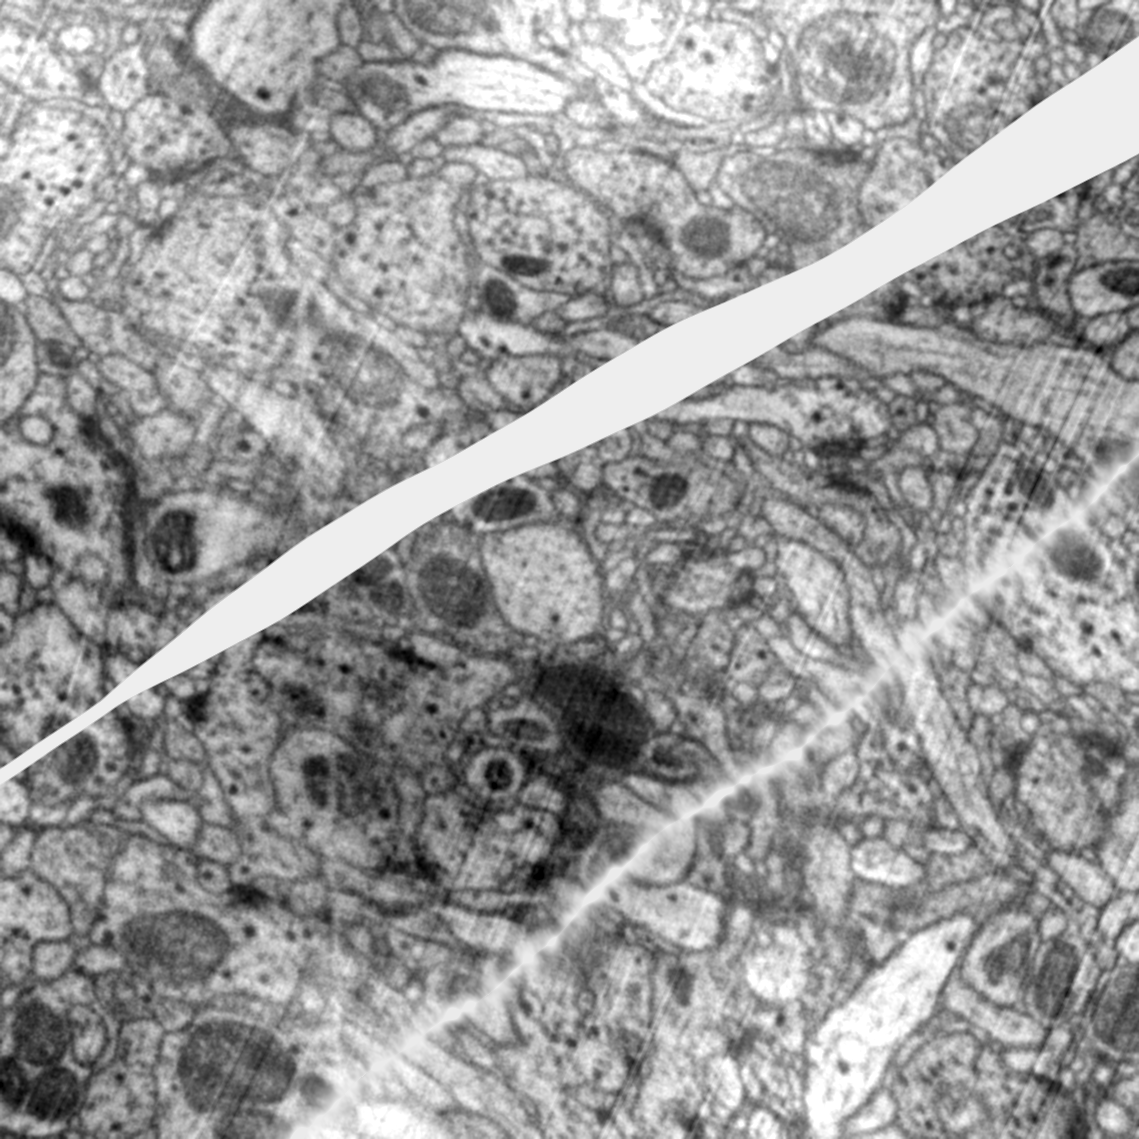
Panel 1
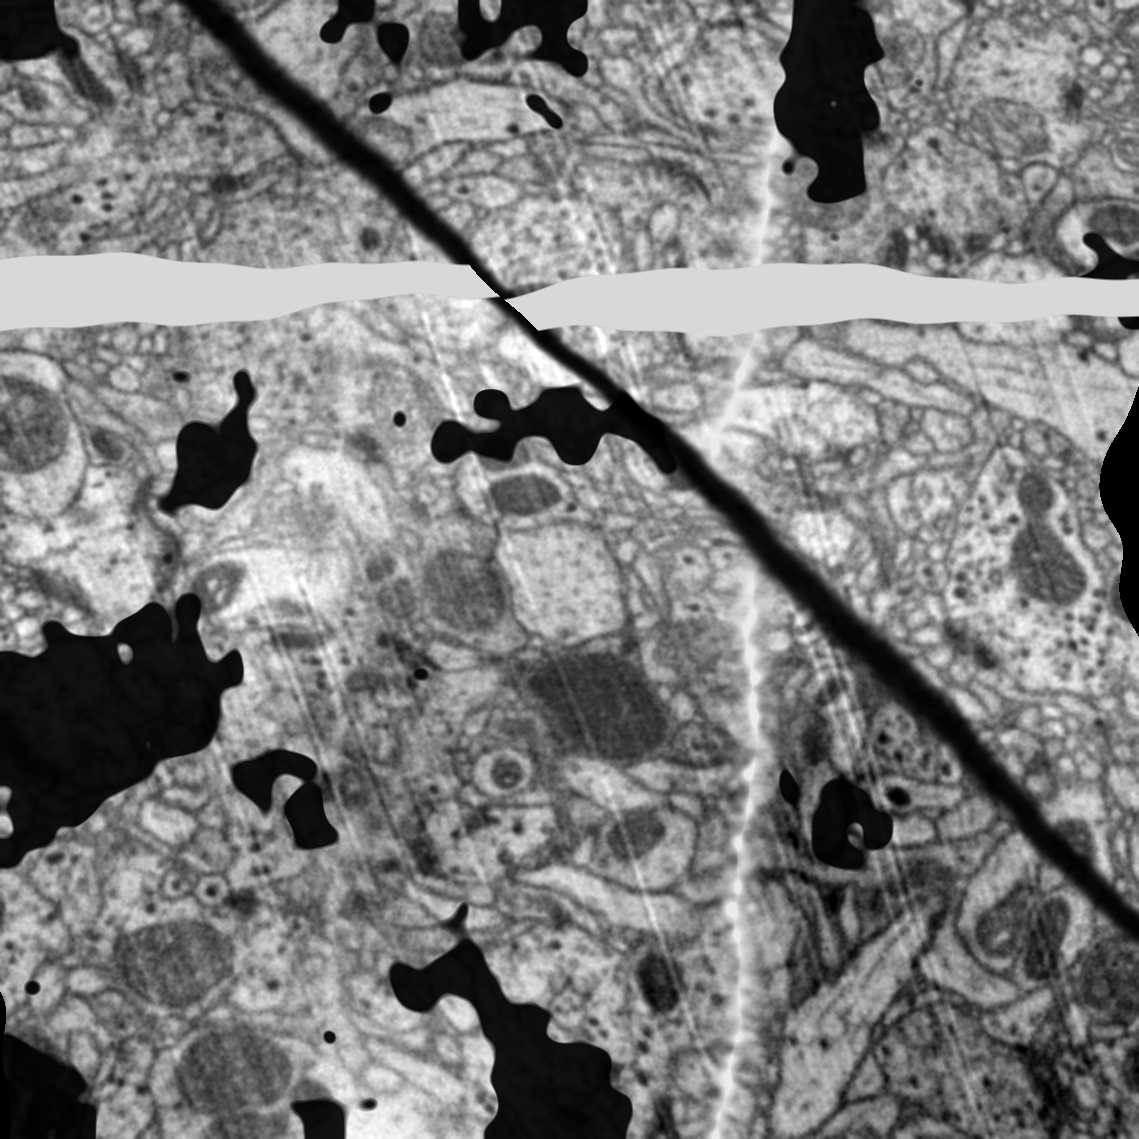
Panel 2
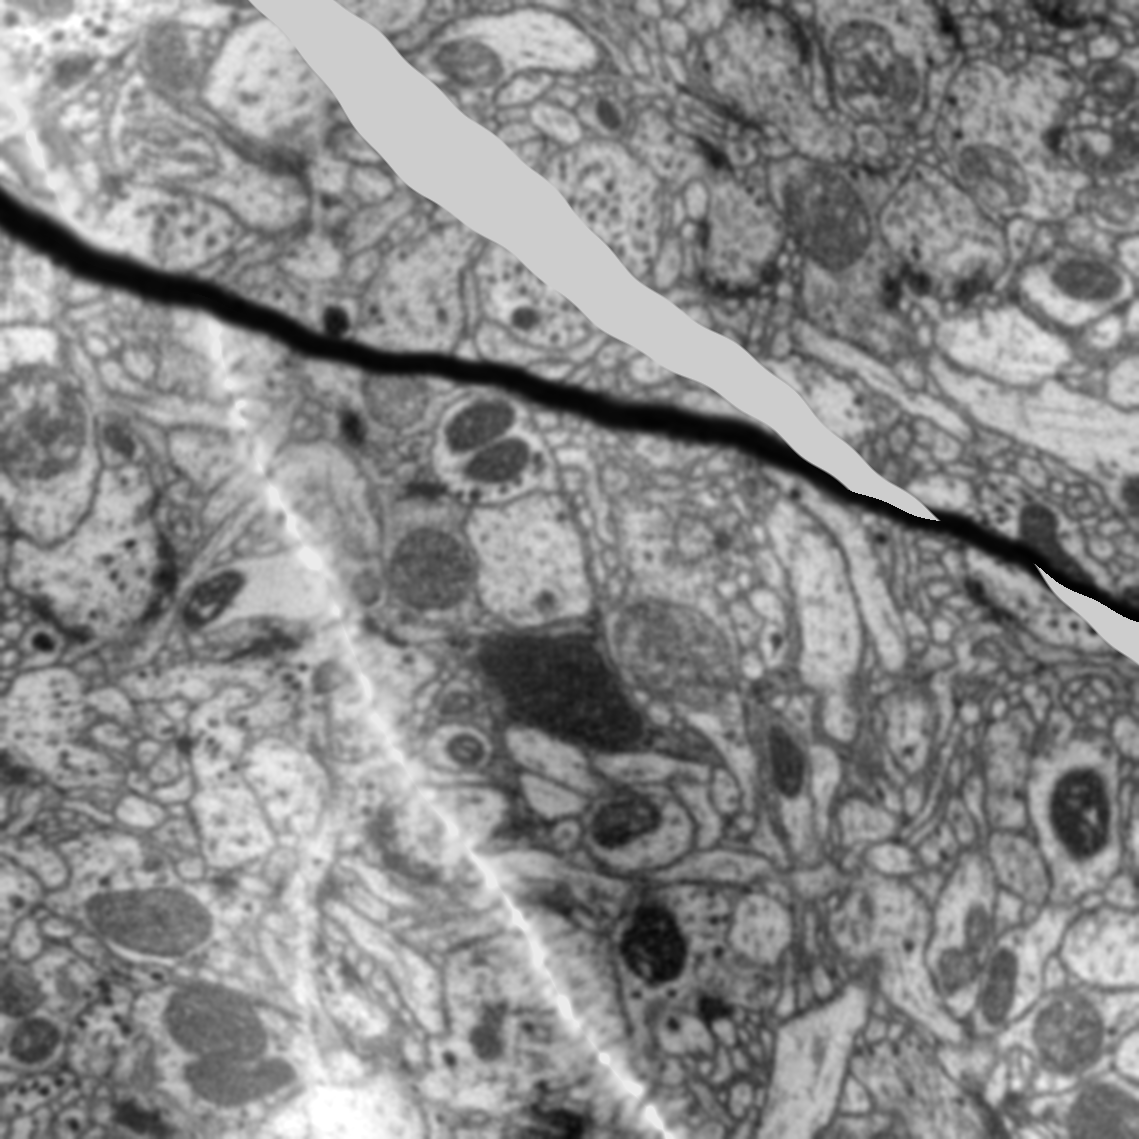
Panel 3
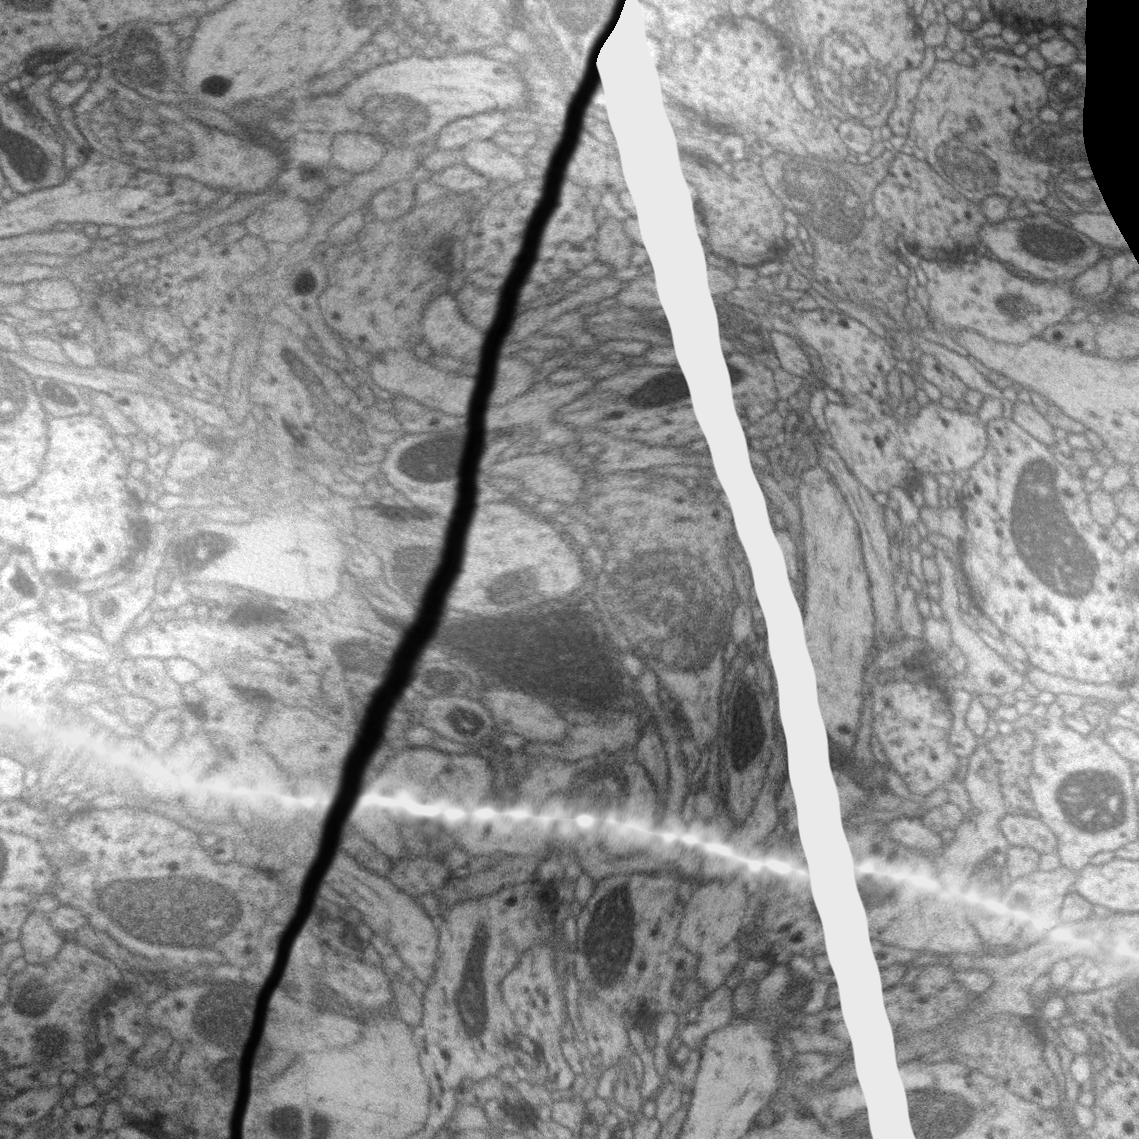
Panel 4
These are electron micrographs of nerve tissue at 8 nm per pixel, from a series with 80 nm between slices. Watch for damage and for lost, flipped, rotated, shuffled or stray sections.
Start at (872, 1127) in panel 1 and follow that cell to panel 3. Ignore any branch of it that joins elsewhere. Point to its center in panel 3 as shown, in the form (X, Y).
(857, 1100)

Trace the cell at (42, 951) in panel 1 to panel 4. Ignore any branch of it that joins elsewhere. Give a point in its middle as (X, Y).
(42, 942)

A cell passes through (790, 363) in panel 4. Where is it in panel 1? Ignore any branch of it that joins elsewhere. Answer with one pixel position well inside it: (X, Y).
(769, 437)

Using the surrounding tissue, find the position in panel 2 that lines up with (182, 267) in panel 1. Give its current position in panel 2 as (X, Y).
(231, 333)

